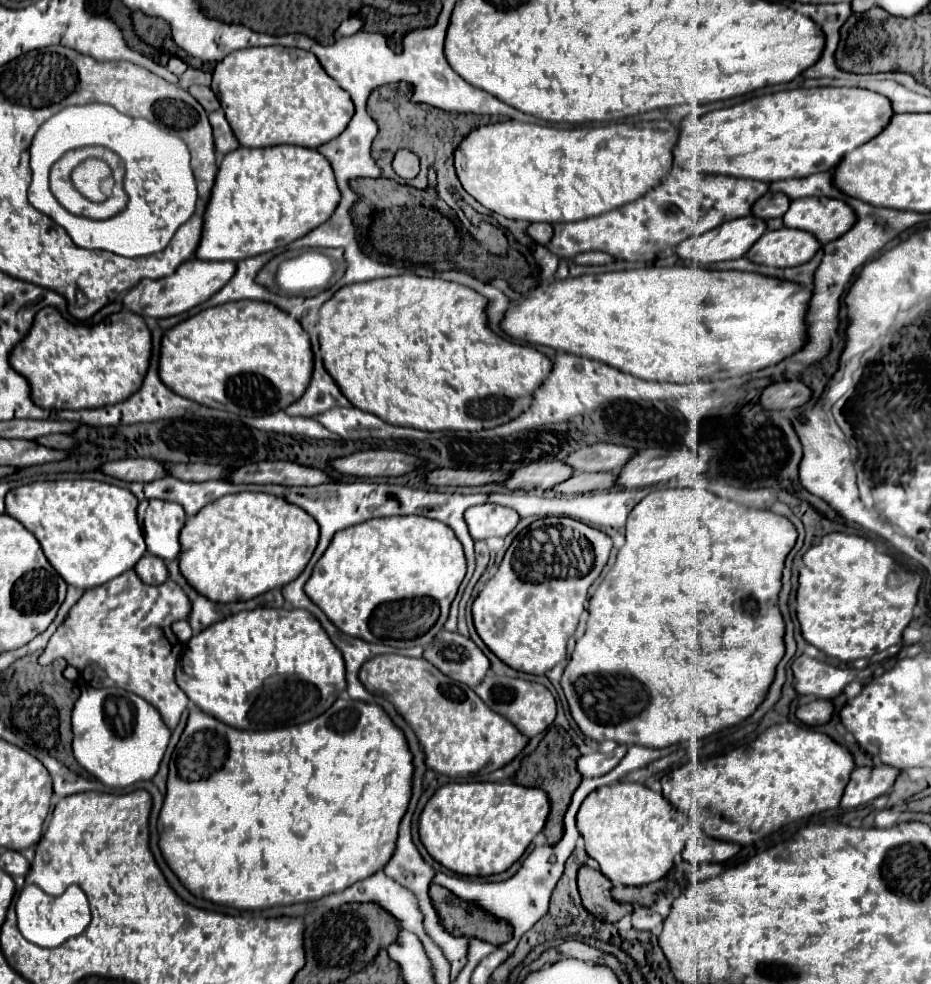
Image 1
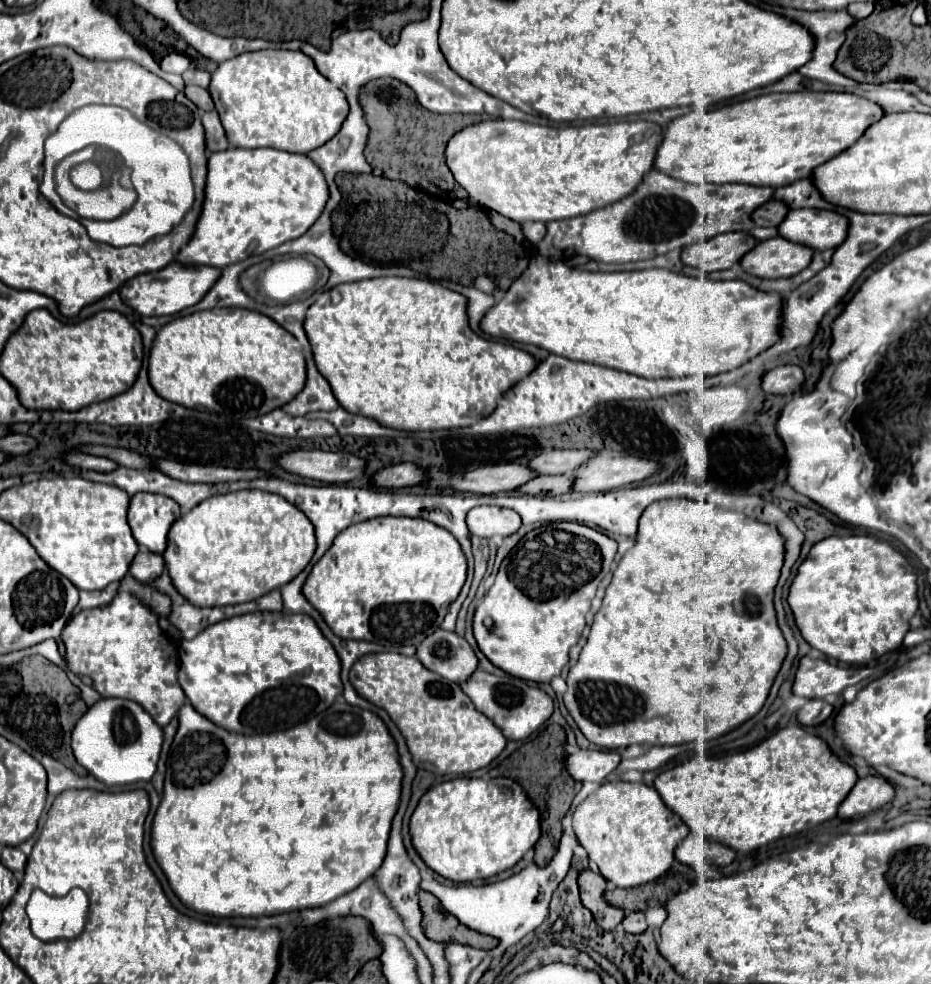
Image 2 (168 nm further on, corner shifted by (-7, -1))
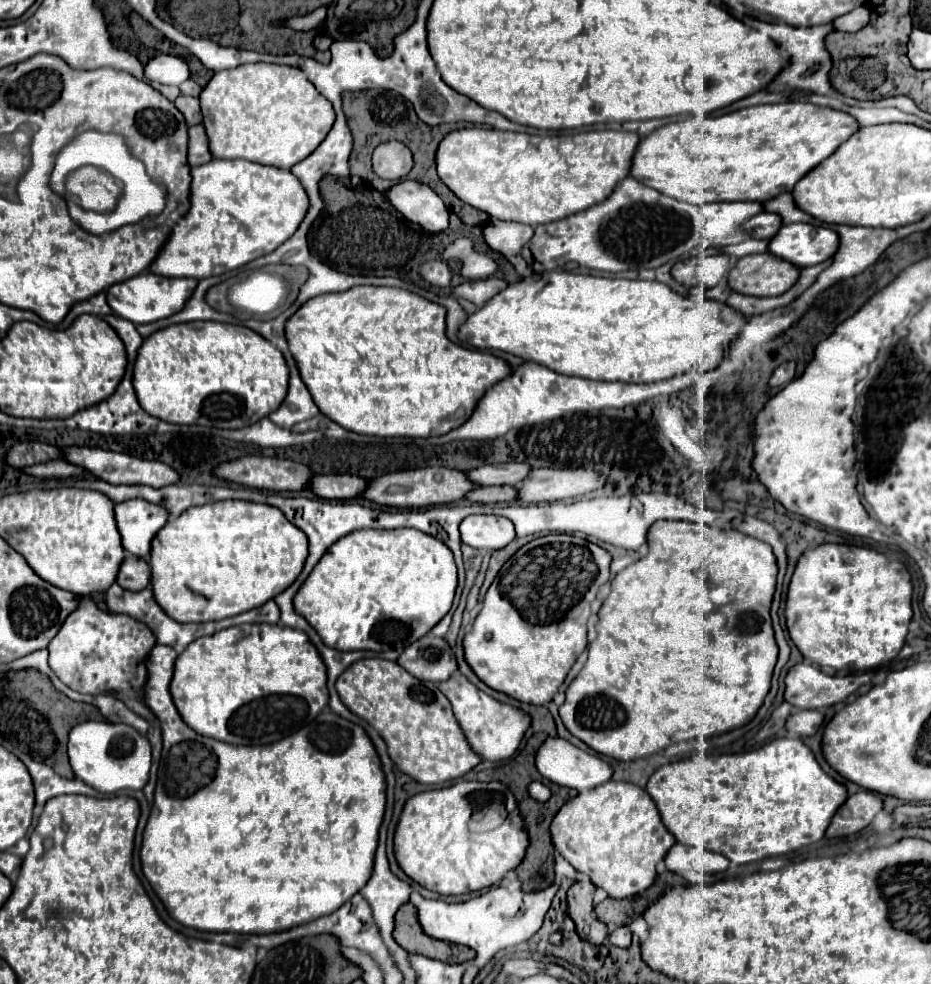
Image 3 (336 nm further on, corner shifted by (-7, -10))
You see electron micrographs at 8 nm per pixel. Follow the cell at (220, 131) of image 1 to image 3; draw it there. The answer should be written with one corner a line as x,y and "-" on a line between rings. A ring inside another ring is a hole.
203,125
189,127
189,149
187,149
187,155
189,155
191,167
211,161
211,153
209,153
207,135
205,135

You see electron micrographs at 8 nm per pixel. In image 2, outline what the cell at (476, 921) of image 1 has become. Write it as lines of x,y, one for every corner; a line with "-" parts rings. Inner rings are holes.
421,890
419,900
423,910
423,928
431,940
445,942
445,944
459,942
459,944
469,944
473,948
483,948
483,950
491,950
499,944
497,938
463,926
453,914
449,914
441,906
441,902
431,892

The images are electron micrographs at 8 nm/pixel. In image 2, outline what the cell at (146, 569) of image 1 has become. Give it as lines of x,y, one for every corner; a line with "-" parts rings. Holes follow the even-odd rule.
141,550
135,560
131,562
131,568
129,568
129,574
143,582
143,584
151,584
155,582
165,570
165,560
161,554
155,554
155,552
149,552
149,550

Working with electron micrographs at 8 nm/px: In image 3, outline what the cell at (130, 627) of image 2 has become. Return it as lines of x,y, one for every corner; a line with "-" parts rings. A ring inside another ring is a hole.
94,592
79,596
77,609
63,621
57,637
47,645
49,665
55,675
77,693
113,693
127,703
129,709
145,719
155,719
149,707
143,703
143,685
147,679
145,659
155,645
155,637
143,623
133,621
127,615
115,615
101,611
97,603
102,601
103,593

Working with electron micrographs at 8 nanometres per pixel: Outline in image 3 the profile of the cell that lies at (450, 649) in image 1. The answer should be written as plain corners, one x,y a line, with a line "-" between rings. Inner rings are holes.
421,637
399,655
397,663
413,677
435,683
449,679
451,673
457,671
455,655
441,637

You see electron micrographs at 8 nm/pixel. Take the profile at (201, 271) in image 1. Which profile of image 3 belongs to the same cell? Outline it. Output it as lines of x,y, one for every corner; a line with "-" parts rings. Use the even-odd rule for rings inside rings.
141,273
139,277
131,277
131,281
111,285
111,289
107,289
107,305
113,309
115,315
135,325
153,323
157,319
165,319
181,311
185,301
191,297
195,285
197,285
195,279
171,279
171,277
159,277
153,273

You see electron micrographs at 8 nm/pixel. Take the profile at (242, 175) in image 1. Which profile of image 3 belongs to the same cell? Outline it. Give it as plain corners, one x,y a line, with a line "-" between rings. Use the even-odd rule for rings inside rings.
213,159
205,165
191,169
191,207
187,217
177,223
171,241
163,245
163,253
151,265
151,273
161,277
191,277
205,279
221,275
225,271
237,269
261,255
277,249
285,239
289,239
307,213
307,193
303,191
299,179
285,169
265,167
245,159

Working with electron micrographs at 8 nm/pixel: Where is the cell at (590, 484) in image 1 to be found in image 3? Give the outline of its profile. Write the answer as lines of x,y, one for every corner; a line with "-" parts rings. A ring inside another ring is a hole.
503,485
503,487
477,487
467,493
469,501
473,503
513,503
517,501
517,489

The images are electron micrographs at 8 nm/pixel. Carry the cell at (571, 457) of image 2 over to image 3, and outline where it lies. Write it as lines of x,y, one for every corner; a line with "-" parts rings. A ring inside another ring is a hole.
499,463
499,465
483,465
467,471
467,479
475,485
519,485
521,479
529,473
529,465
525,463

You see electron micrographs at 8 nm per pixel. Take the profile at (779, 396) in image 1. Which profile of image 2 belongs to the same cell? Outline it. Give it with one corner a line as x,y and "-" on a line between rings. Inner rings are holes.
779,366
771,372
765,374
763,378
763,390
767,394
795,394
803,388
803,382
805,382
805,376
803,376
803,370
799,366

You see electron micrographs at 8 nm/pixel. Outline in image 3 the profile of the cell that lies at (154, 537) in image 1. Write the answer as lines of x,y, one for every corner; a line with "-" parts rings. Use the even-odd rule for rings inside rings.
143,499
123,501
115,505
113,511
123,549
137,557
149,555
151,541
155,533
167,523
169,513
161,505
153,505

